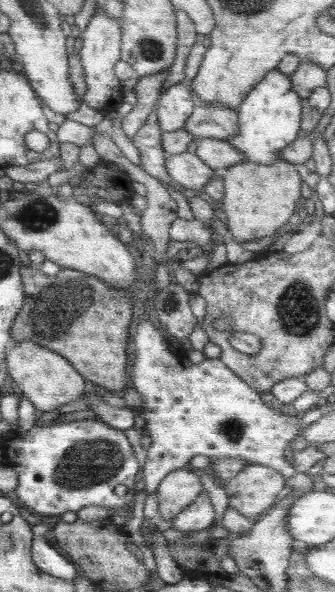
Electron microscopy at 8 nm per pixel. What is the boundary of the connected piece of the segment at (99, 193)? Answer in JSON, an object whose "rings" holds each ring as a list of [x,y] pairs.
{"rings":[[[102,161],[89,168],[85,177],[73,182],[73,197],[89,207],[94,198],[120,204],[135,194],[131,184],[132,180],[114,162]]]}

